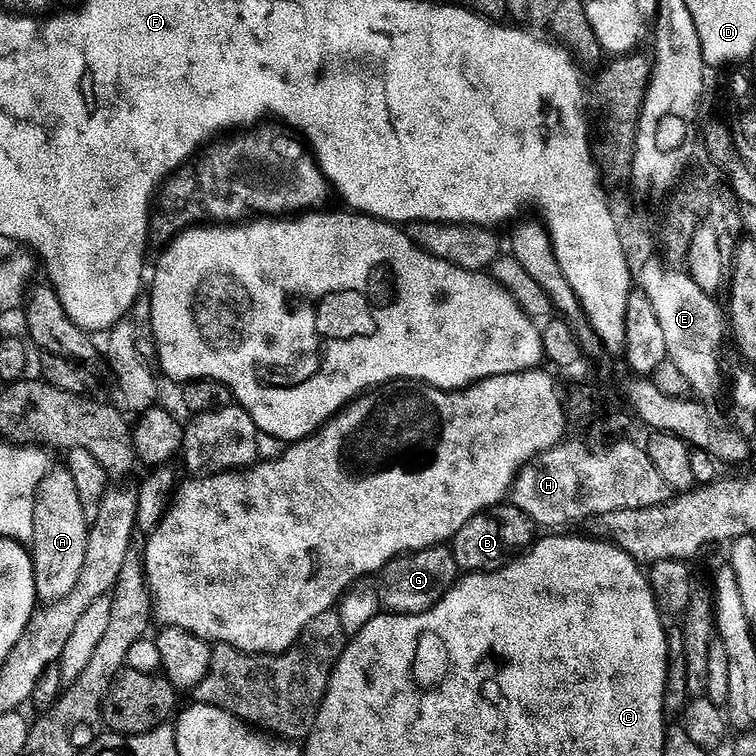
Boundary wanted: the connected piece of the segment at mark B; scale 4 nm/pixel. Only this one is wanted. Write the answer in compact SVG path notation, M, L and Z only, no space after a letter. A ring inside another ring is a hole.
M497 506L487 512L480 512L458 534L453 536L450 547L454 562L464 574L487 574L507 568L514 560L519 560L534 543L534 525L530 517L522 514L515 506Z

